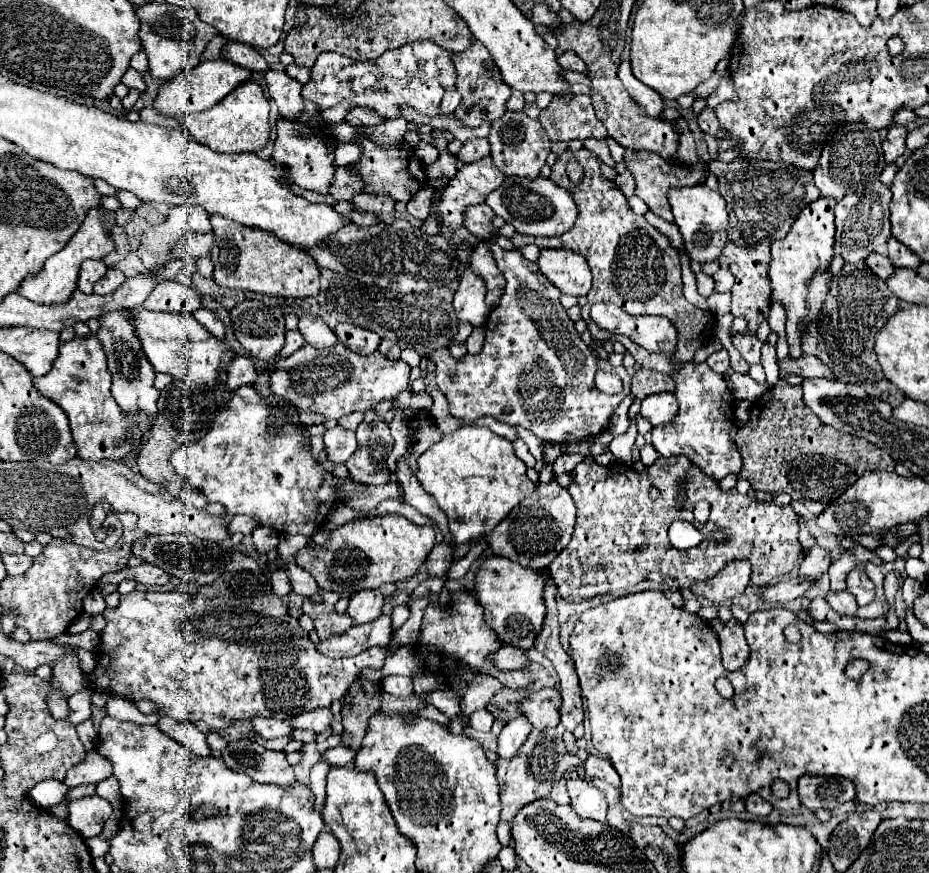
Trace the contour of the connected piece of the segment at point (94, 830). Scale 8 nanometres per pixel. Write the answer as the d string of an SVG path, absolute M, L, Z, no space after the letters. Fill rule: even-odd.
M100 796L72 800L68 804L68 824L86 840L100 836L104 822L110 818L112 806Z

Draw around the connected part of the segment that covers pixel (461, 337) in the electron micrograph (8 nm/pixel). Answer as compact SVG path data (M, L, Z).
M461 321L459 323L458 332L456 333L456 336L454 336L454 338L448 344L448 348L450 348L452 345L456 343L465 342L466 339L470 336L472 330L473 330L472 324L470 324L467 321Z

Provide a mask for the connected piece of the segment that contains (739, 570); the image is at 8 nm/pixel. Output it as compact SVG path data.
M744 560L730 562L714 578L710 578L706 582L694 582L692 592L696 596L704 596L704 598L720 604L724 600L742 596L750 582L750 574L752 574L750 562L744 562Z

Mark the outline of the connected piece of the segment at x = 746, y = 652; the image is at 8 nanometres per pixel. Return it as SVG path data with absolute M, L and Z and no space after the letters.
M734 618L724 626L724 630L718 634L720 648L722 648L722 664L726 670L734 672L740 670L750 656L750 648L744 638L744 628Z

